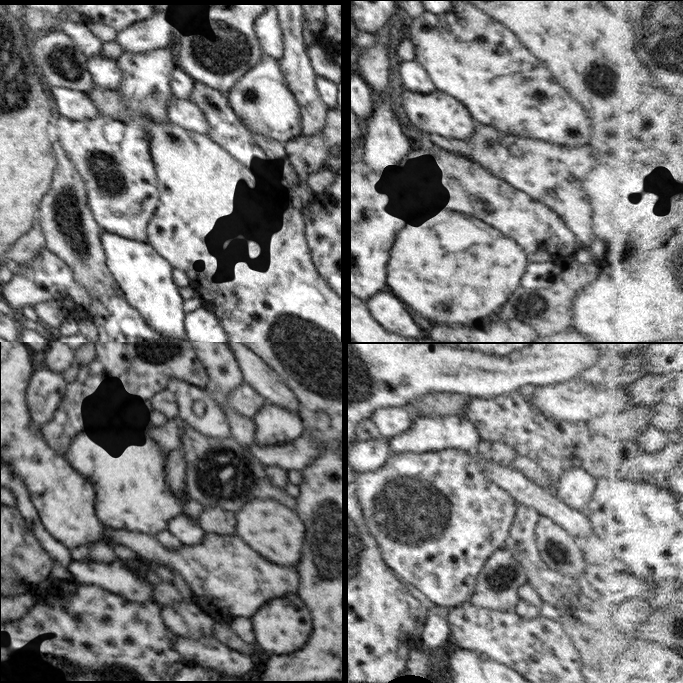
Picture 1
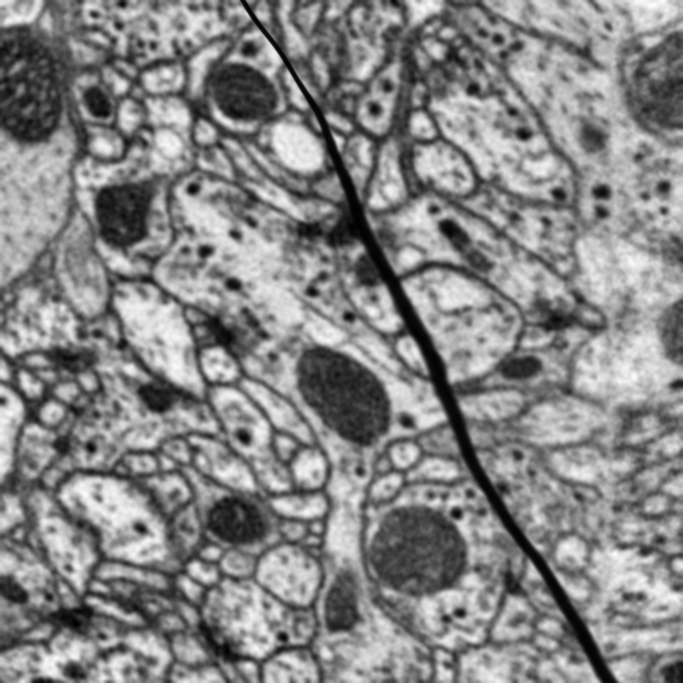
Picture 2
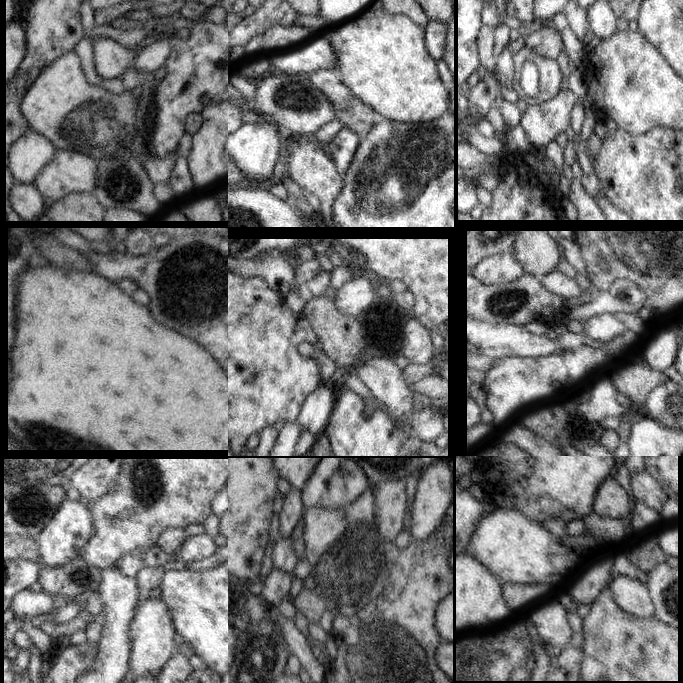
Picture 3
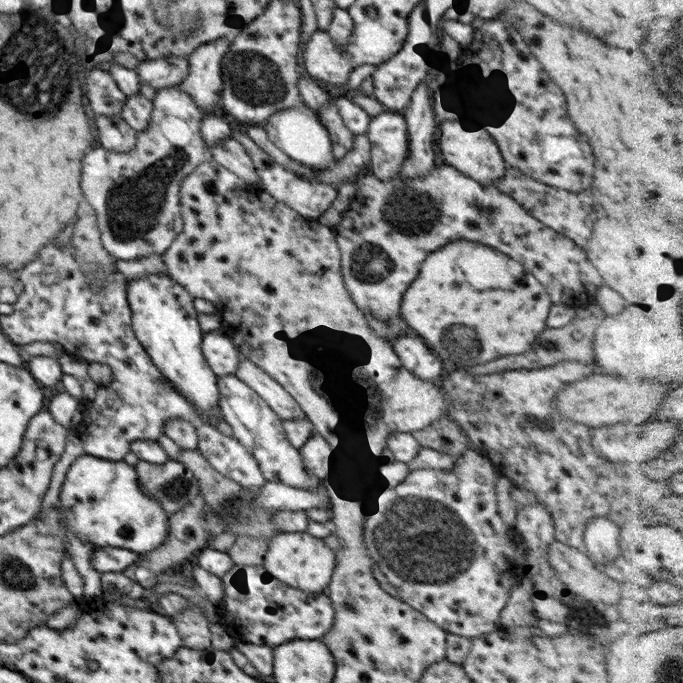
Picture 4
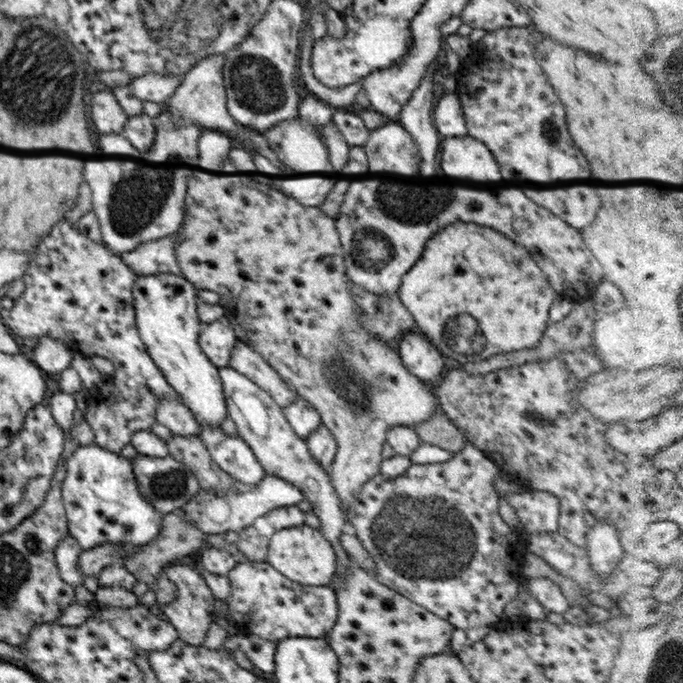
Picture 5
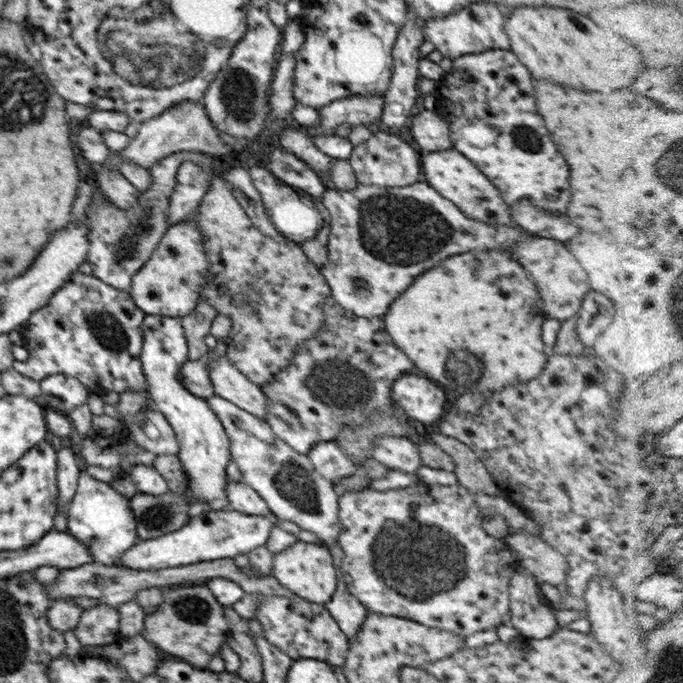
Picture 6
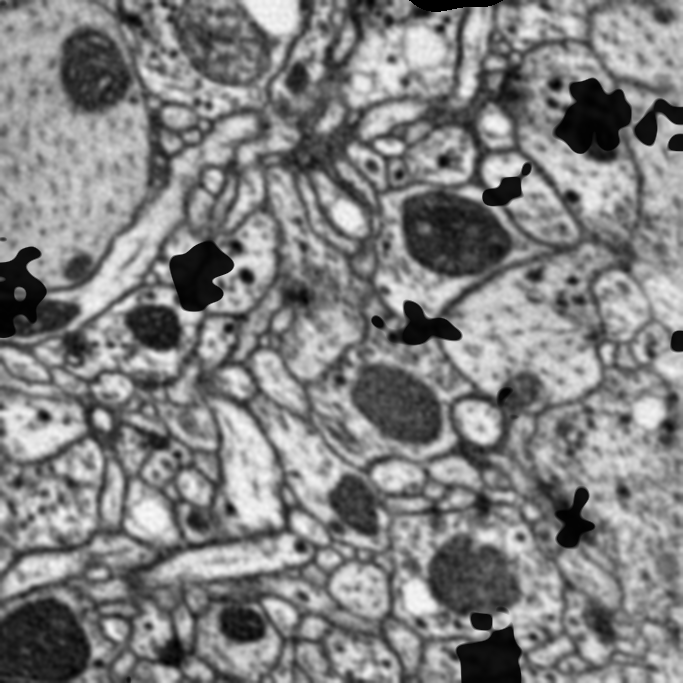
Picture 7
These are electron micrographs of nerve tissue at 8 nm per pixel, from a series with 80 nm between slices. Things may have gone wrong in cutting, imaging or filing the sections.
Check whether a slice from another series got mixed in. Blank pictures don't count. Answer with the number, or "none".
3

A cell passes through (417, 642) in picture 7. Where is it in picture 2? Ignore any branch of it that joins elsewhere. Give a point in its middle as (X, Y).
(244, 428)

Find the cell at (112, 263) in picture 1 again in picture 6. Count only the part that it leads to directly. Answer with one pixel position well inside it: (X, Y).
(204, 450)

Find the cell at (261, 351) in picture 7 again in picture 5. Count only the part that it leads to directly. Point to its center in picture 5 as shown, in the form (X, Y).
(245, 360)

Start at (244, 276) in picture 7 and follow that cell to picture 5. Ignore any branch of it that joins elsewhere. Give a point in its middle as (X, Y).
(155, 257)

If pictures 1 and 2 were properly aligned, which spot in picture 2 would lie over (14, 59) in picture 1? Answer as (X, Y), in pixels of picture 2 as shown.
(42, 91)

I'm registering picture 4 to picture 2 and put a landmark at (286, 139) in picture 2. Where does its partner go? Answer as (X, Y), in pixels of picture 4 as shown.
(292, 128)

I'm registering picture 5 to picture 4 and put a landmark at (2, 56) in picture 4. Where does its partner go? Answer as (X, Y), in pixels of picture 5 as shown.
(1, 71)

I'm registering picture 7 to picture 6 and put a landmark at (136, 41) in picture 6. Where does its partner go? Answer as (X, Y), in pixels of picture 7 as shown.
(210, 32)

